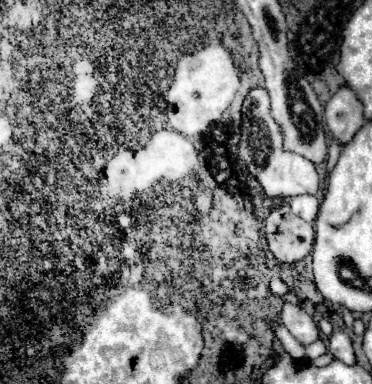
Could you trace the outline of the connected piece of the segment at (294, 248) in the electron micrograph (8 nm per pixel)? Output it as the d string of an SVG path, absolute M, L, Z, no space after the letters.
M288 202L280 204L280 208L274 208L270 212L264 232L272 254L286 264L294 264L306 258L314 244L312 224L292 214Z

